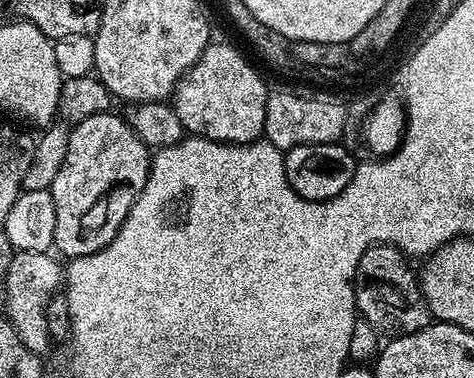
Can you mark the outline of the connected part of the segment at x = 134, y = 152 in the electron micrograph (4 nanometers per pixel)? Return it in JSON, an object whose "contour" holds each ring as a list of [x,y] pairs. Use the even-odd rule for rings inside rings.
{"contour":[[[106,111],[85,117],[70,128],[65,161],[61,161],[61,169],[57,169],[57,177],[53,177],[49,188],[53,209],[57,209],[53,247],[60,256],[67,255],[68,260],[92,255],[111,244],[151,168],[152,152],[143,138],[122,114],[115,114]]]}

